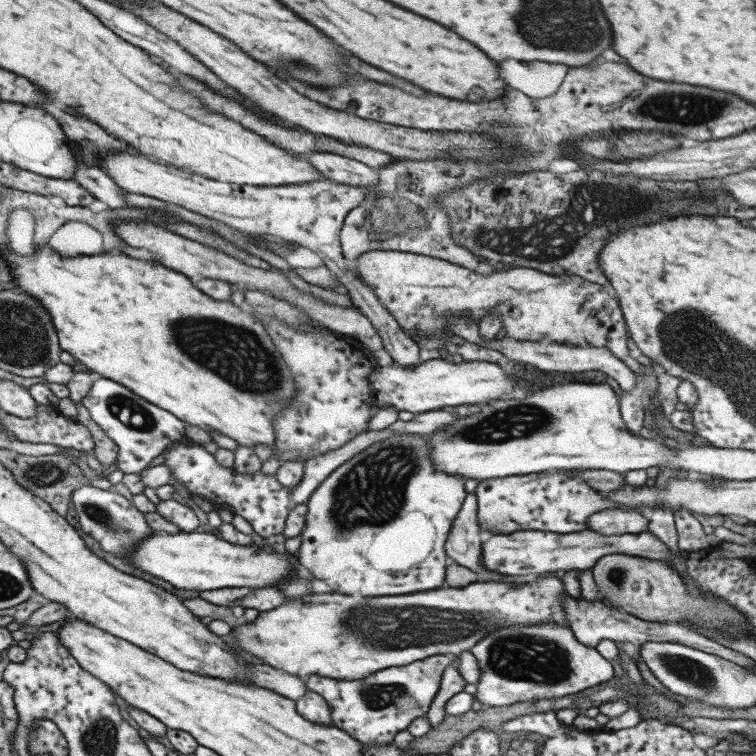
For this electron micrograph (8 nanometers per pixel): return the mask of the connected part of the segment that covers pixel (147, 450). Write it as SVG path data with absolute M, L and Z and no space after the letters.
M99 378L93 382L81 404L89 410L91 420L117 444L117 468L123 474L139 474L147 466L155 464L157 458L177 440L181 440L185 422L175 418L171 412L157 408L155 404L145 402L143 398L135 396L129 388L123 384L117 384L115 380Z

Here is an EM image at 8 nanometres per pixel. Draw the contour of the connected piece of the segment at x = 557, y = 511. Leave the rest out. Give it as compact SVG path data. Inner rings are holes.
M541 472L527 476L509 476L483 480L475 488L477 522L479 528L505 536L507 532L553 532L557 536L587 530L587 518L603 510L623 510L617 502L609 500L603 492L593 490L587 480L573 472Z

